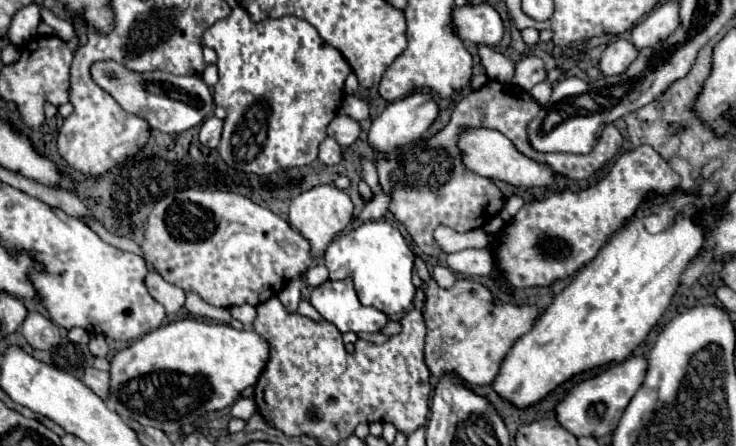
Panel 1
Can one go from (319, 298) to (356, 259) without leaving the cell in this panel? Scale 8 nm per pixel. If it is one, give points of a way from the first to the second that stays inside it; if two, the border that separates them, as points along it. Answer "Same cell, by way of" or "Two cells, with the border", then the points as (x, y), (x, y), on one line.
Two cells, with the border (328, 278), (331, 281), (340, 281), (347, 279), (347, 277), (352, 277), (360, 302), (364, 306), (376, 308), (376, 310), (382, 312)

